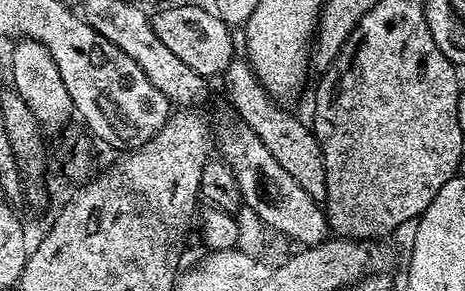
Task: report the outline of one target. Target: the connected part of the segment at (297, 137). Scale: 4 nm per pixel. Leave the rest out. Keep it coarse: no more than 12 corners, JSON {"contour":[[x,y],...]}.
{"contour":[[236,56],[226,94],[280,166],[318,203],[327,198],[313,129],[281,109]]}

